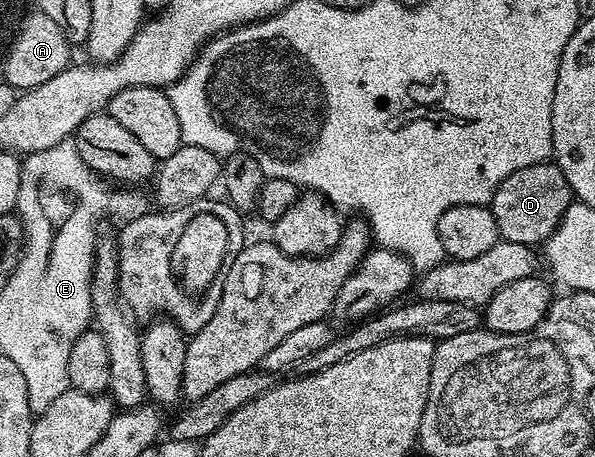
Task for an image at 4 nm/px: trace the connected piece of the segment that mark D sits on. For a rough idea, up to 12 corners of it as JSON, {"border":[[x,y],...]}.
{"border":[[551,161],[520,168],[490,203],[505,242],[538,246],[574,200]]}

